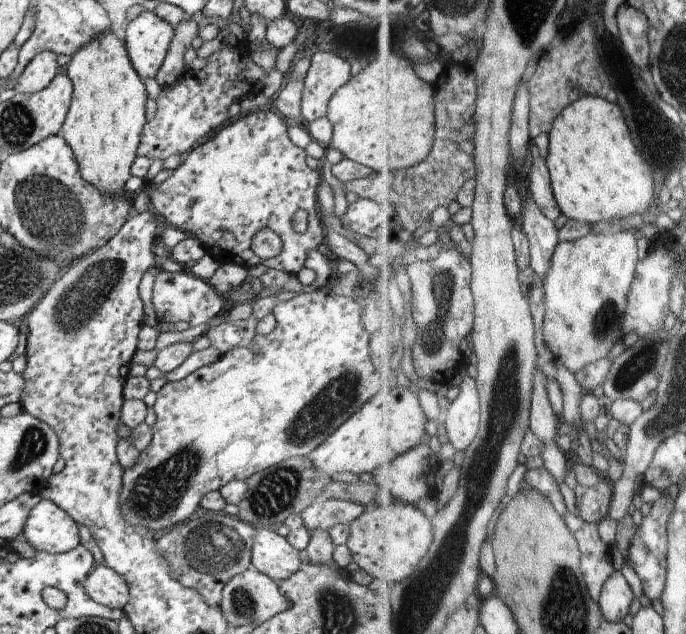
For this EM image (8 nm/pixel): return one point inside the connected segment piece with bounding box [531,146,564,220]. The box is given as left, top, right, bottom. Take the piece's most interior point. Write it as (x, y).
(542, 180)

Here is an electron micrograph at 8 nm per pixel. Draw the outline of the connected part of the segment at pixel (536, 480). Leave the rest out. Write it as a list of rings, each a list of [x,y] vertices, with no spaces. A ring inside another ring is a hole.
[[[544,466],[529,470],[521,487],[526,489],[537,489],[545,493],[554,502],[554,505],[557,506],[562,515],[570,511],[560,482],[554,477],[554,474]]]

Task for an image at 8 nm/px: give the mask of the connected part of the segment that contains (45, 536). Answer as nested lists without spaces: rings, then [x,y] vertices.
[[[41,499],[24,522],[26,542],[37,551],[48,554],[70,552],[80,544],[78,524],[51,500]]]

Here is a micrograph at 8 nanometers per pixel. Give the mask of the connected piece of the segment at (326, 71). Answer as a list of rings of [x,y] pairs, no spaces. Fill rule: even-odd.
[[[319,51],[314,53],[309,64],[309,70],[303,79],[301,93],[301,117],[307,125],[327,116],[327,107],[334,95],[352,76],[352,64],[344,58],[336,56],[332,51]]]

